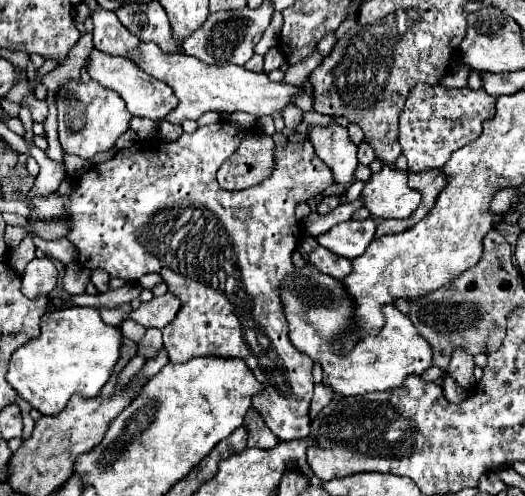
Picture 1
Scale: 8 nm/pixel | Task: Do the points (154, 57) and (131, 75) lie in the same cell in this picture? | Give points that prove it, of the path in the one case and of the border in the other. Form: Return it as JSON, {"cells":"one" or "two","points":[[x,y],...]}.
{"cells":"two","points":[[139,64],[144,72],[168,84],[174,91],[176,98],[178,98],[178,106],[163,120]]}

